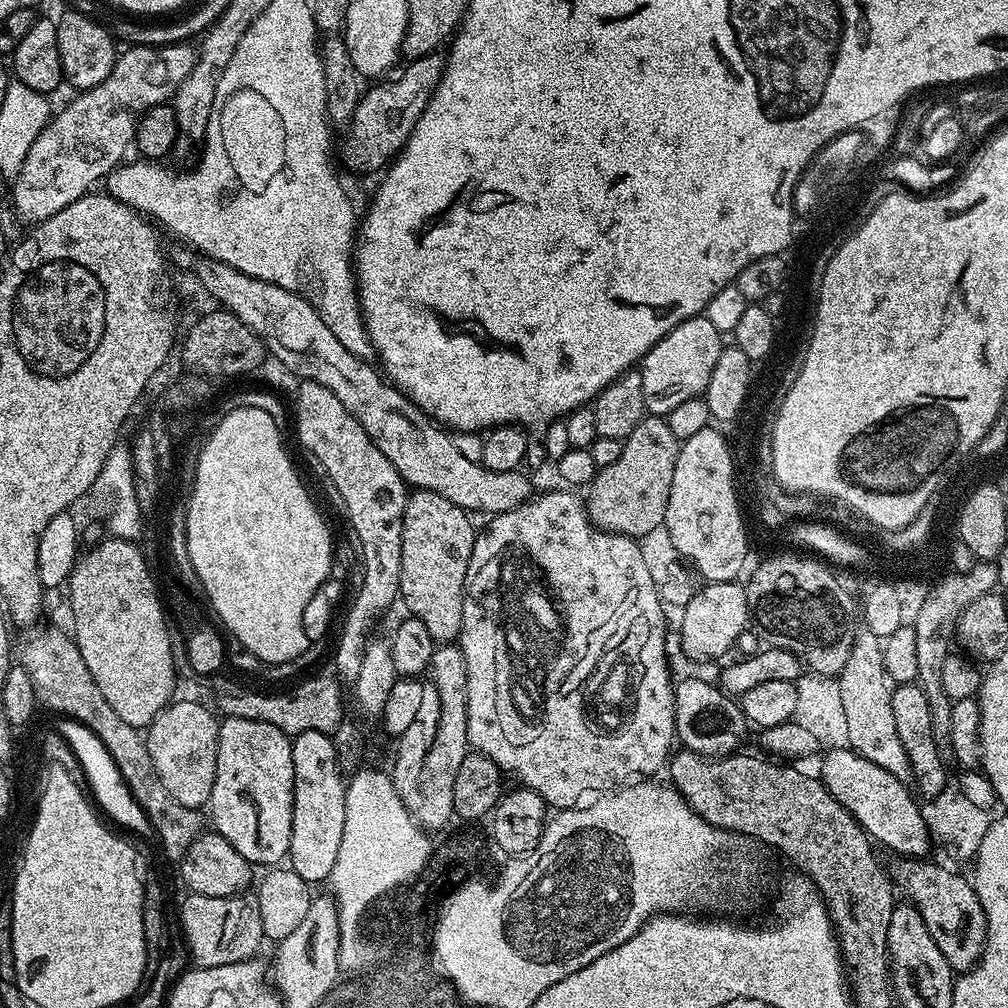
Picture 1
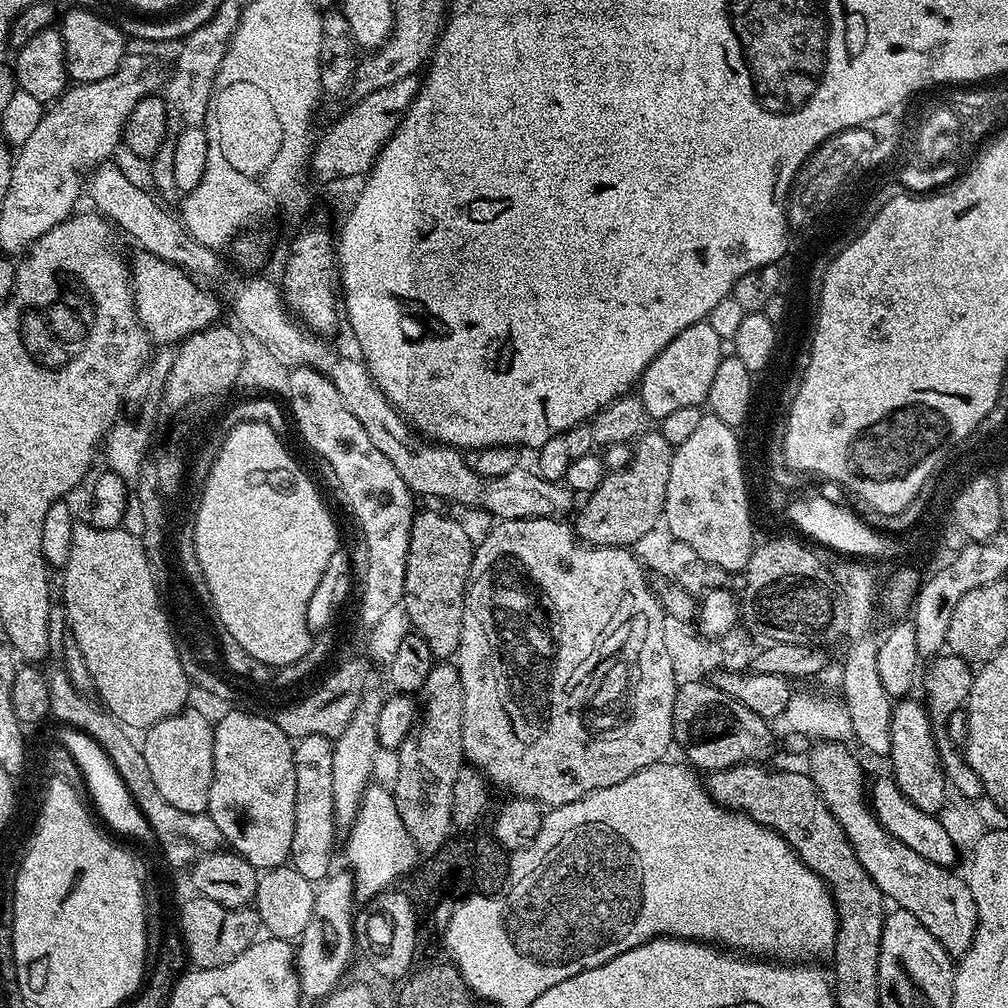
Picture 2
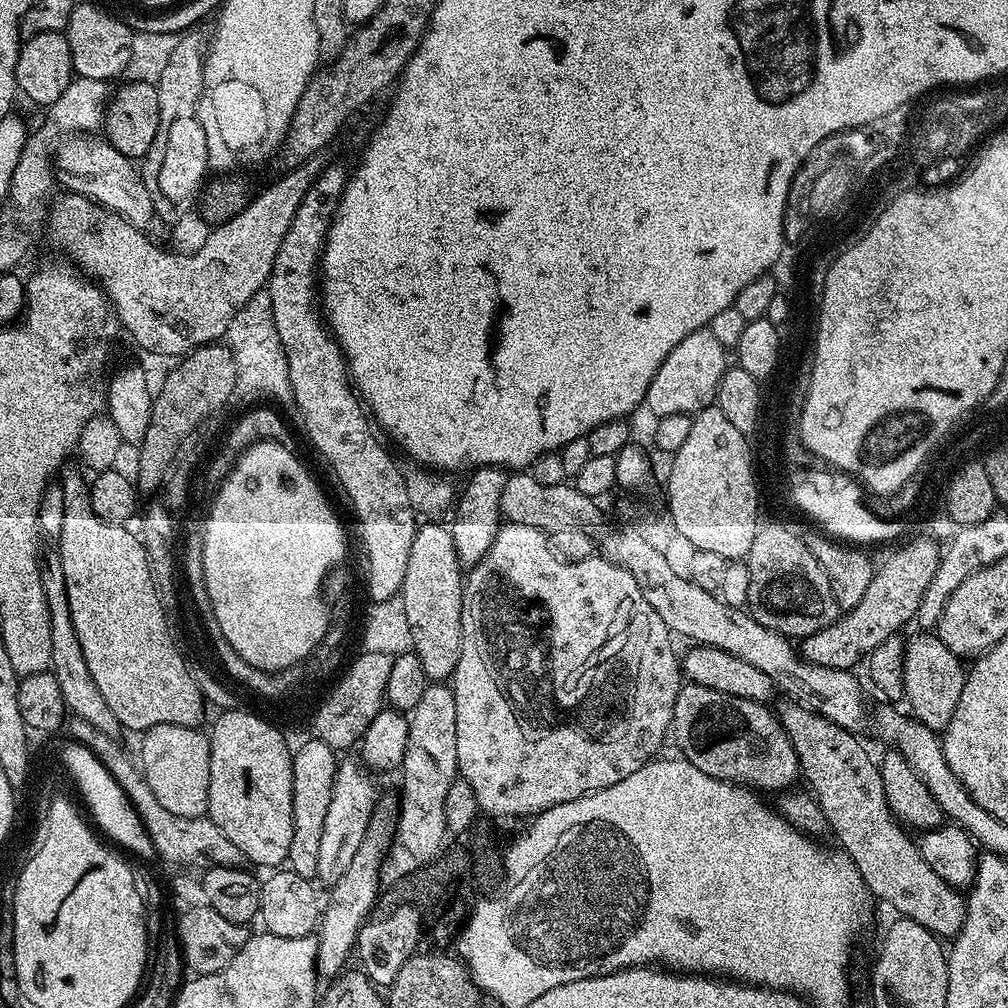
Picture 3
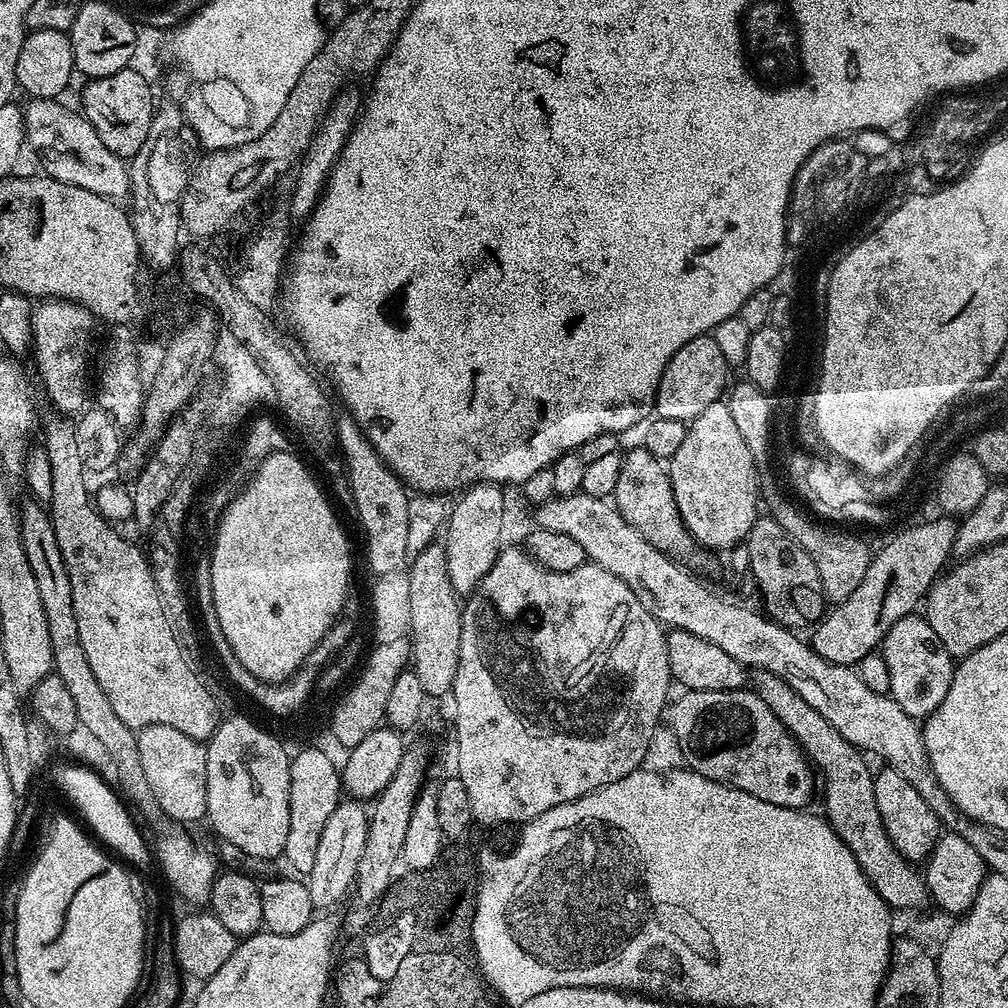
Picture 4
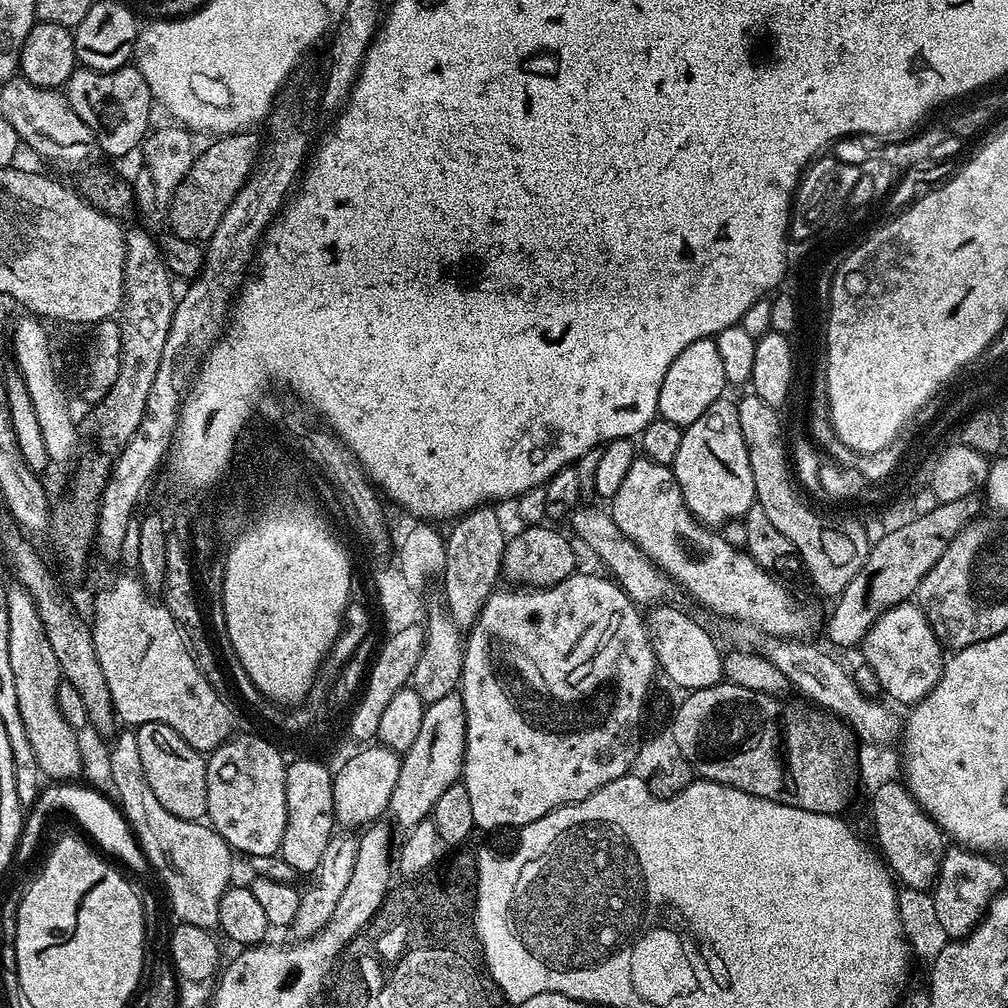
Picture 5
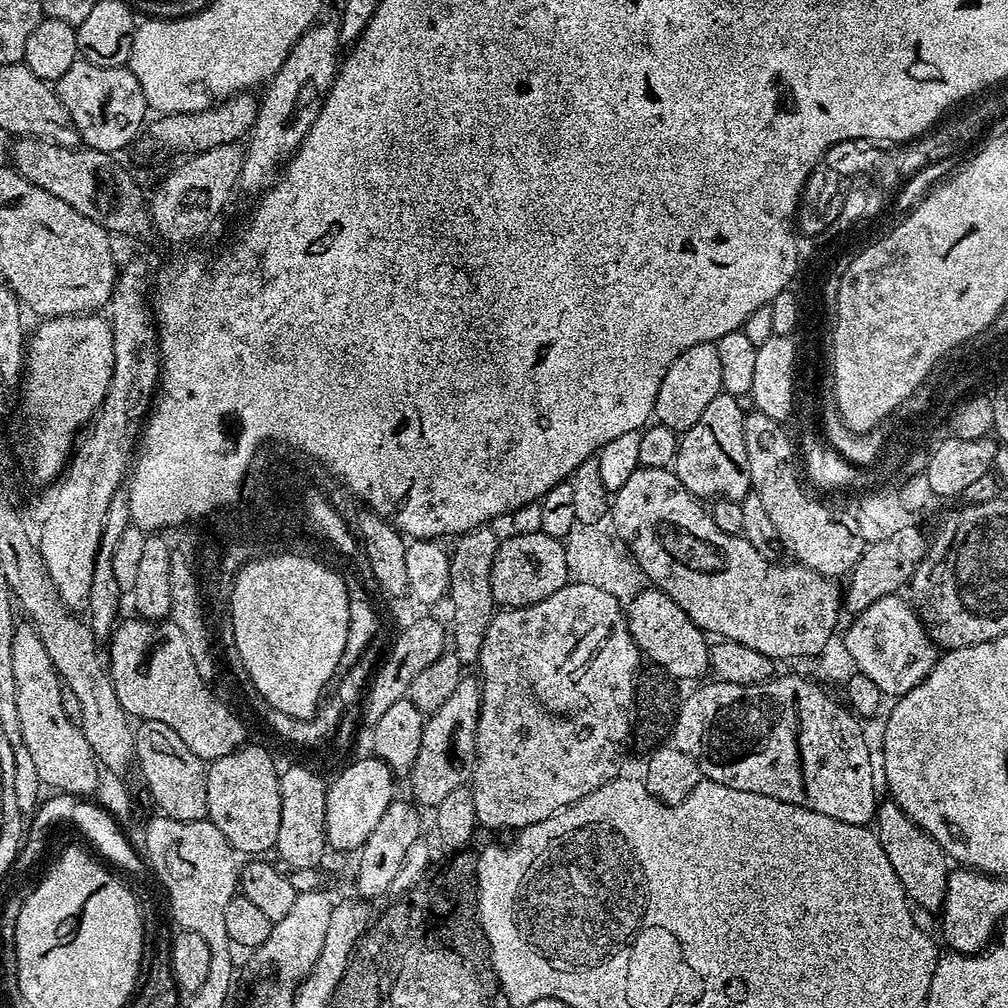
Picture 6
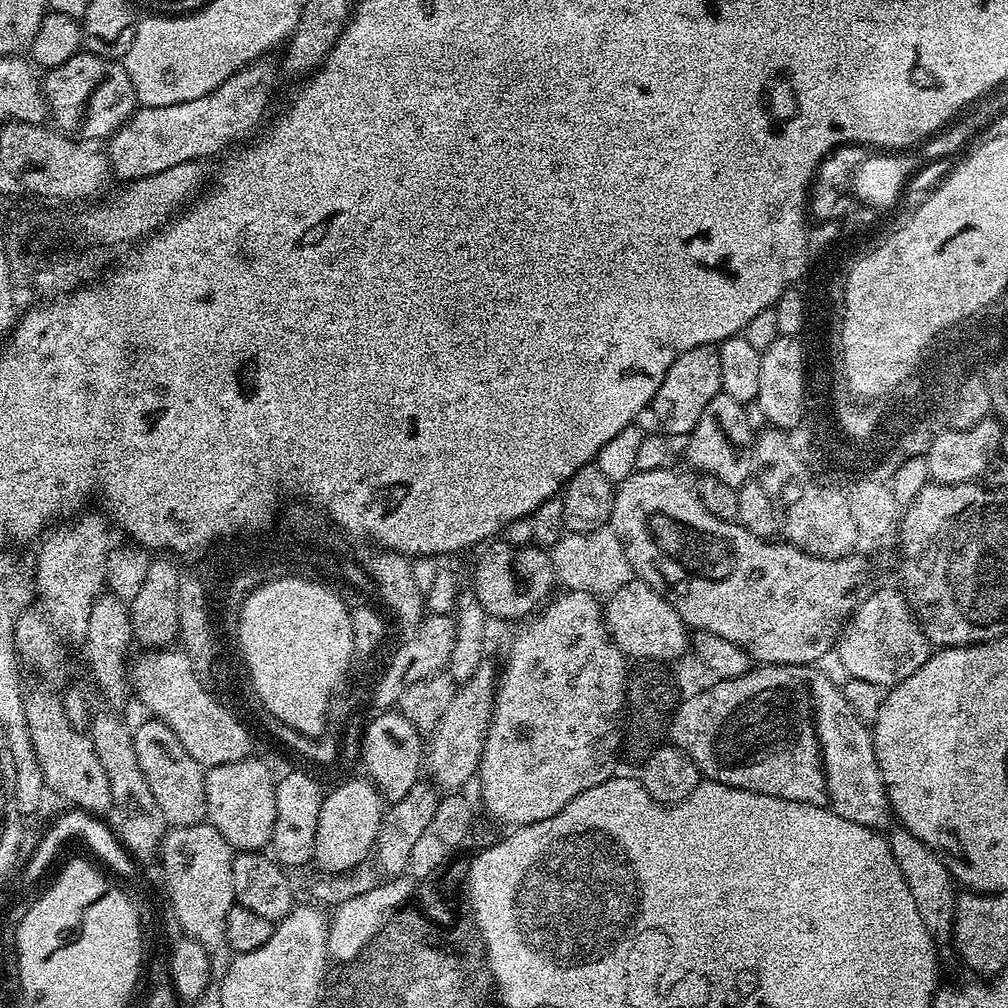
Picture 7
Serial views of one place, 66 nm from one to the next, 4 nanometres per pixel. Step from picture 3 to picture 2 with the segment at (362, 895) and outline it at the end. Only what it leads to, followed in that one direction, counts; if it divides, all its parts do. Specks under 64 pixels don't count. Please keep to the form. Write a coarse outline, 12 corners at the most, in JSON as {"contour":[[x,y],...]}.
{"contour":[[347,871],[316,888],[294,948],[310,993],[341,983],[354,949]]}

